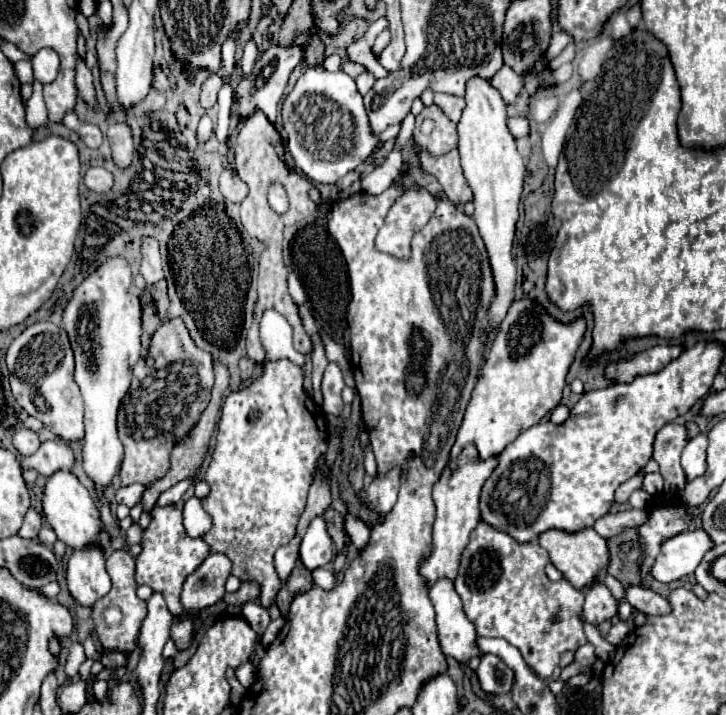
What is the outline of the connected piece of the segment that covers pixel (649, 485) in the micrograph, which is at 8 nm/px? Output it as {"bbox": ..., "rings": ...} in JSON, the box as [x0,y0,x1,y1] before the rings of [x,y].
{"bbox":[642,474,662,494],"rings":[[[646,474],[642,488],[648,494],[660,494],[662,492],[662,476],[660,474]]]}

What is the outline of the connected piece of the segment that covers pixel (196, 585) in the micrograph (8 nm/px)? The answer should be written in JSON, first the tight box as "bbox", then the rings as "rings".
{"bbox":[182,554,232,614],"rings":[[[210,554],[204,564],[186,578],[182,590],[182,606],[190,614],[196,614],[198,610],[220,602],[226,594],[224,584],[230,576],[230,570],[232,562],[226,554]]]}

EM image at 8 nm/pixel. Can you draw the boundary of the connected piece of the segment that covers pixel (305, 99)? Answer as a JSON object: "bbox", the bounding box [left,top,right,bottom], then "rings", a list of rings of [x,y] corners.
{"bbox":[282,66,382,184],"rings":[[[320,66],[304,70],[282,102],[282,122],[286,132],[284,144],[294,166],[306,178],[320,184],[336,184],[348,172],[374,158],[382,148],[380,138],[370,128],[362,94],[342,70],[328,72]]]}

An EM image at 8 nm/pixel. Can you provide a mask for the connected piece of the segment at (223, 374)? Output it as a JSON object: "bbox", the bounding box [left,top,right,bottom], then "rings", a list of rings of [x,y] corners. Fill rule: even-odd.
{"bbox":[142,364,230,512],"rings":[[[216,364],[216,366],[214,366],[214,378],[216,378],[216,380],[214,380],[214,388],[212,388],[212,398],[210,398],[206,410],[202,412],[196,428],[190,432],[190,436],[188,436],[178,448],[174,448],[174,450],[170,452],[170,470],[166,472],[166,476],[164,476],[162,480],[154,482],[154,484],[144,492],[144,498],[142,498],[144,512],[150,512],[150,510],[152,510],[152,506],[156,504],[158,496],[160,496],[164,490],[168,490],[168,488],[174,486],[174,484],[178,484],[178,482],[184,480],[184,478],[198,476],[198,472],[200,472],[200,468],[202,468],[202,462],[204,462],[204,458],[206,458],[208,446],[210,446],[210,436],[212,436],[212,432],[214,432],[216,418],[218,418],[218,414],[220,414],[220,406],[222,406],[222,400],[224,400],[224,390],[228,388],[228,382],[230,382],[230,372],[228,372],[228,368],[222,366],[222,364]]]}

